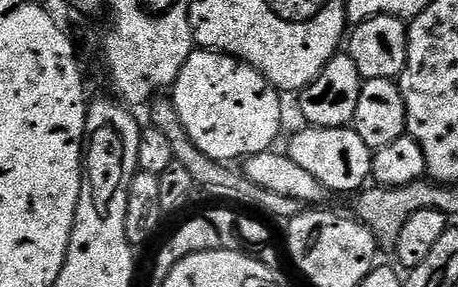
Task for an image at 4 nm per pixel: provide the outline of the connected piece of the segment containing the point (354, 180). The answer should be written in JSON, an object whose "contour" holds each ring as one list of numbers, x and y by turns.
{"contour":[[302,127,302,130,291,139,288,155,297,165,304,167,304,171,320,179,320,183,324,183,324,187,331,194,357,194,371,180,374,168,372,150,352,127,345,129]]}

